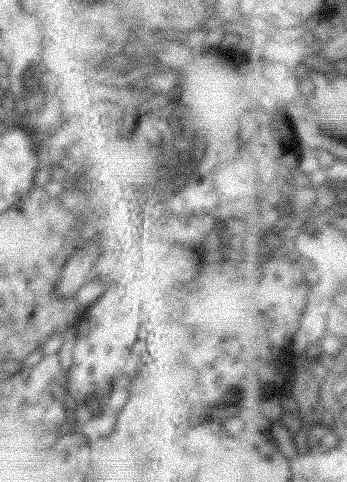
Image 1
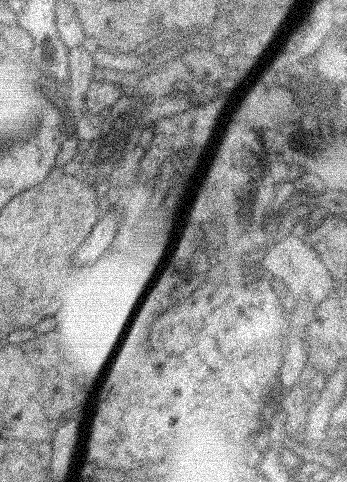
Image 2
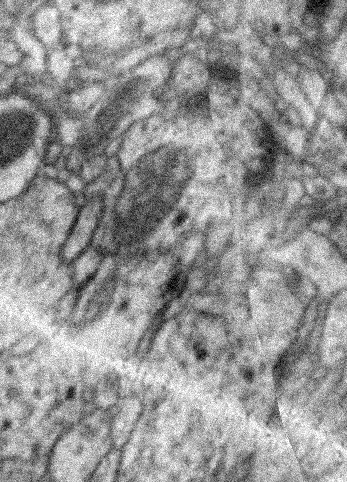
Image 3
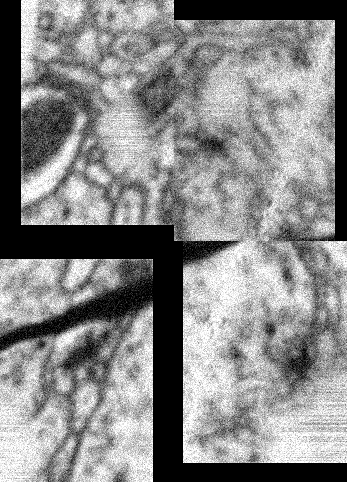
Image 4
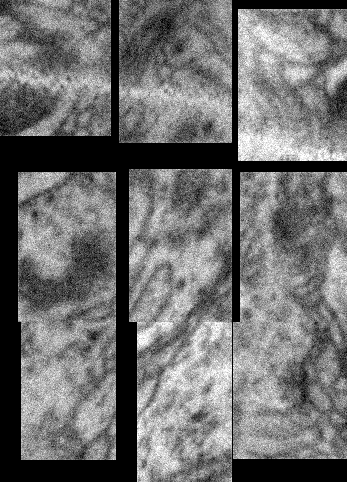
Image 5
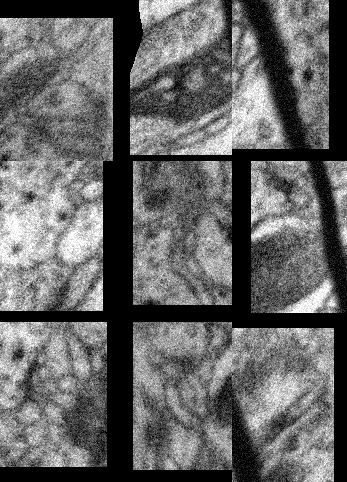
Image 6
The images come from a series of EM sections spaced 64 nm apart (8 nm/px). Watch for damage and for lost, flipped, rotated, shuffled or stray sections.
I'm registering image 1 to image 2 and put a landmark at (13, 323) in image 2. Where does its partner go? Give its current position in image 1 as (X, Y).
(7, 353)

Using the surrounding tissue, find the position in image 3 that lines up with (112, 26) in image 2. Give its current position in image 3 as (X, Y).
(93, 33)

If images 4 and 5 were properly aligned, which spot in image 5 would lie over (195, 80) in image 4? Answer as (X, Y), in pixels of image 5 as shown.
(189, 7)

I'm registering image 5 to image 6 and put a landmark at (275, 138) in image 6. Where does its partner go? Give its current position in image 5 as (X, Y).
(160, 479)

